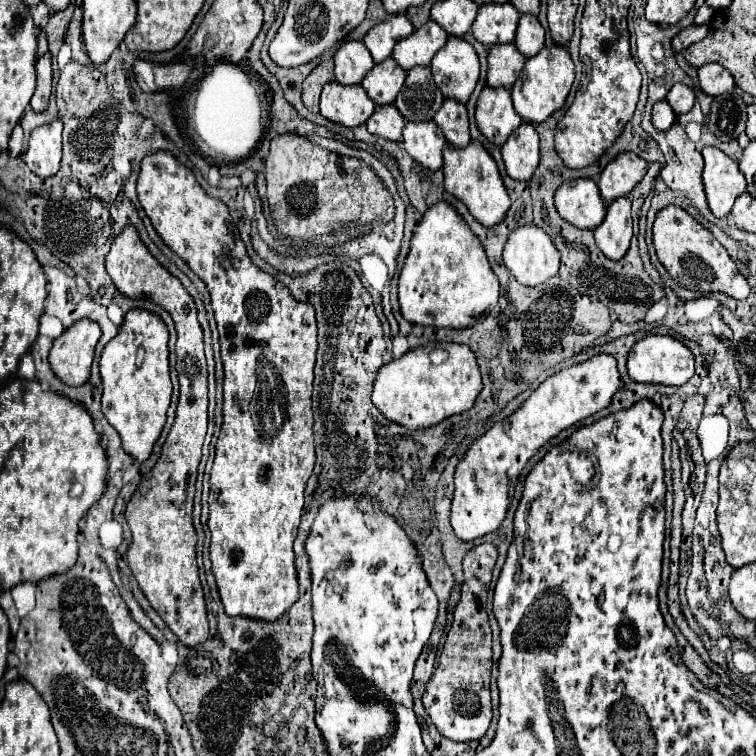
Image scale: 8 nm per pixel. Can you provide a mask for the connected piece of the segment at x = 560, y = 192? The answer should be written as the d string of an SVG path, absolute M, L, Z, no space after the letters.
M590 178L564 182L554 194L554 204L566 222L584 230L594 230L606 216L606 204Z

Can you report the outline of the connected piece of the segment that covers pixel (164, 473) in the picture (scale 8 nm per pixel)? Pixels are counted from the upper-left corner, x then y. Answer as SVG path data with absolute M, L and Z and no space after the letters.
M126 226L112 242L112 248L106 256L106 270L112 276L114 286L130 296L130 298L148 298L156 304L160 304L174 320L178 340L176 340L176 372L180 380L180 402L176 410L176 420L172 424L172 430L162 446L162 454L156 462L156 466L142 476L142 482L134 496L130 498L126 506L126 522L132 532L132 542L128 546L126 558L128 566L132 570L132 576L136 578L140 590L152 604L152 608L160 614L164 624L172 630L172 634L184 644L184 646L196 646L202 644L208 638L208 618L206 618L206 606L204 606L204 592L198 578L198 566L196 566L196 530L192 526L192 500L194 500L194 484L196 484L196 470L202 456L202 442L206 436L206 424L208 424L208 380L206 380L206 358L204 358L204 344L202 344L202 328L196 318L198 310L188 294L188 290L180 284L176 276L172 276L164 266L158 264L158 260L148 252L144 242L140 240L134 226Z

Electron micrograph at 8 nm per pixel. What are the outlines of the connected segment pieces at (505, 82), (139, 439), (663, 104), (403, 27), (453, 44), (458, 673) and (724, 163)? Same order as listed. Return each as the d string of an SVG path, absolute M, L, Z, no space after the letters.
M496 44L488 54L488 78L486 84L496 88L512 88L516 76L520 76L526 58L516 50L514 44Z
M130 310L124 316L120 332L102 350L100 376L104 386L102 412L106 420L118 430L122 448L136 462L148 460L164 428L172 394L166 324L148 310Z
M660 100L652 108L652 124L658 130L668 130L676 120L676 114L672 112L672 106L666 100Z
M404 14L388 16L384 22L376 24L364 38L366 48L370 50L374 62L382 62L392 54L392 48L398 40L410 36L414 32L412 22Z
M450 36L446 46L434 56L430 70L444 98L466 104L476 88L480 64L474 48L464 38Z
M482 542L464 556L462 598L454 610L454 620L432 678L422 696L424 708L438 732L454 742L482 738L490 726L490 670L492 670L492 630L486 612L486 596L492 580L492 568L498 558L498 546Z
M706 146L704 156L704 186L712 214L724 218L730 214L734 200L746 190L746 178L738 170L738 162L722 150Z

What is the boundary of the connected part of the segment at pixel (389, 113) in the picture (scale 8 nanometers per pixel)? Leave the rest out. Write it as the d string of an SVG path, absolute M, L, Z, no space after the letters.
M386 104L374 110L374 114L368 118L366 128L370 134L376 134L380 138L400 142L402 140L402 128L404 128L404 118L400 112L396 112L394 104Z

